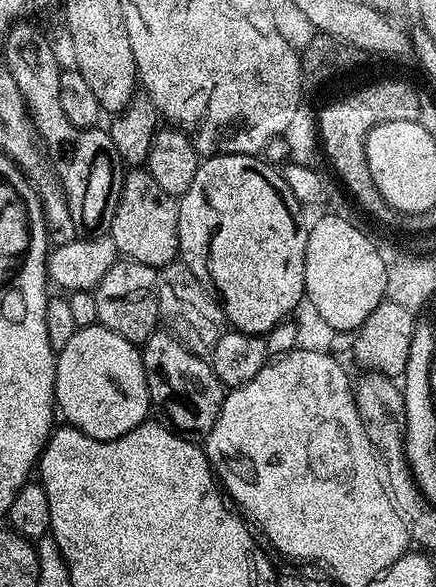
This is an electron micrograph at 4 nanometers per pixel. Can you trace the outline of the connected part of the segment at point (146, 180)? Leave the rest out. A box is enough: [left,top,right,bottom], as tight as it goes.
[108,167,179,270]

